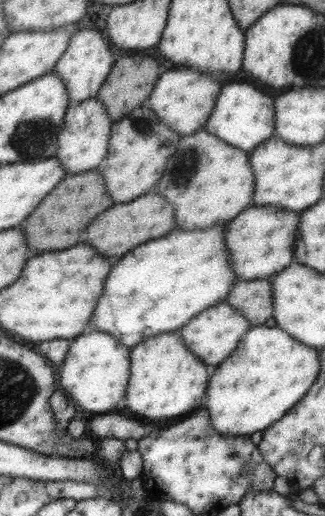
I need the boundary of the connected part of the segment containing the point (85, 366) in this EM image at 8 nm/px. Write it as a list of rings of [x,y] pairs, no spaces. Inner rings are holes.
[[[87,330],[88,335],[72,340],[64,363],[57,369],[58,387],[64,389],[72,401],[92,413],[108,413],[124,399],[130,381],[130,348],[120,344],[110,333]]]

